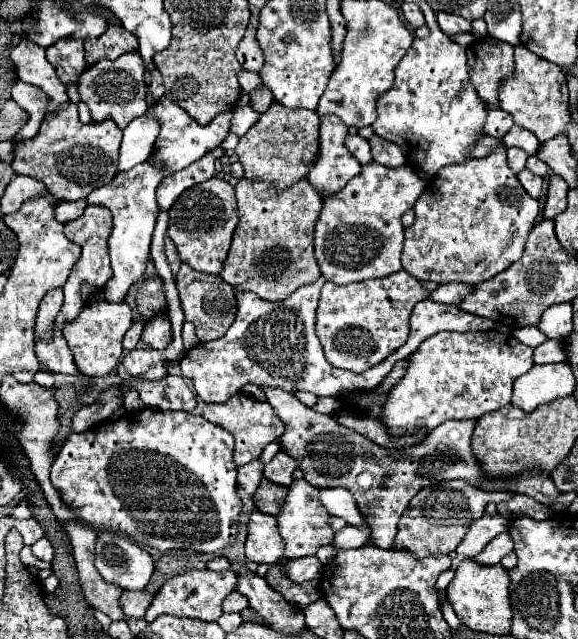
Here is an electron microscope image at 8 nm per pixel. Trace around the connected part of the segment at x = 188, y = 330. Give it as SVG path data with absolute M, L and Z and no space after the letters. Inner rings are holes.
M185 324L183 326L183 342L185 342L185 350L189 350L189 348L199 344L199 340L195 336L195 326L193 324Z

